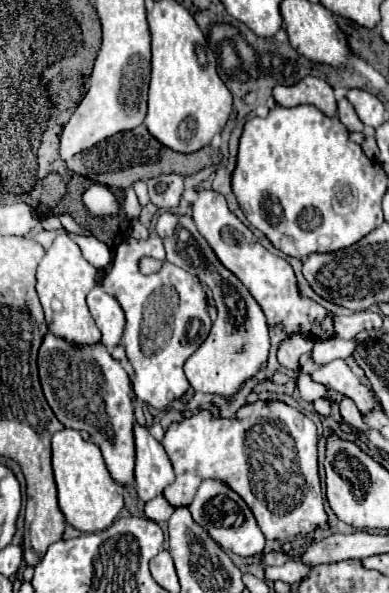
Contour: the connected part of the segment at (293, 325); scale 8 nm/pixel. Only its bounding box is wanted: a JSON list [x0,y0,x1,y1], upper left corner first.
[191,189,331,341]

